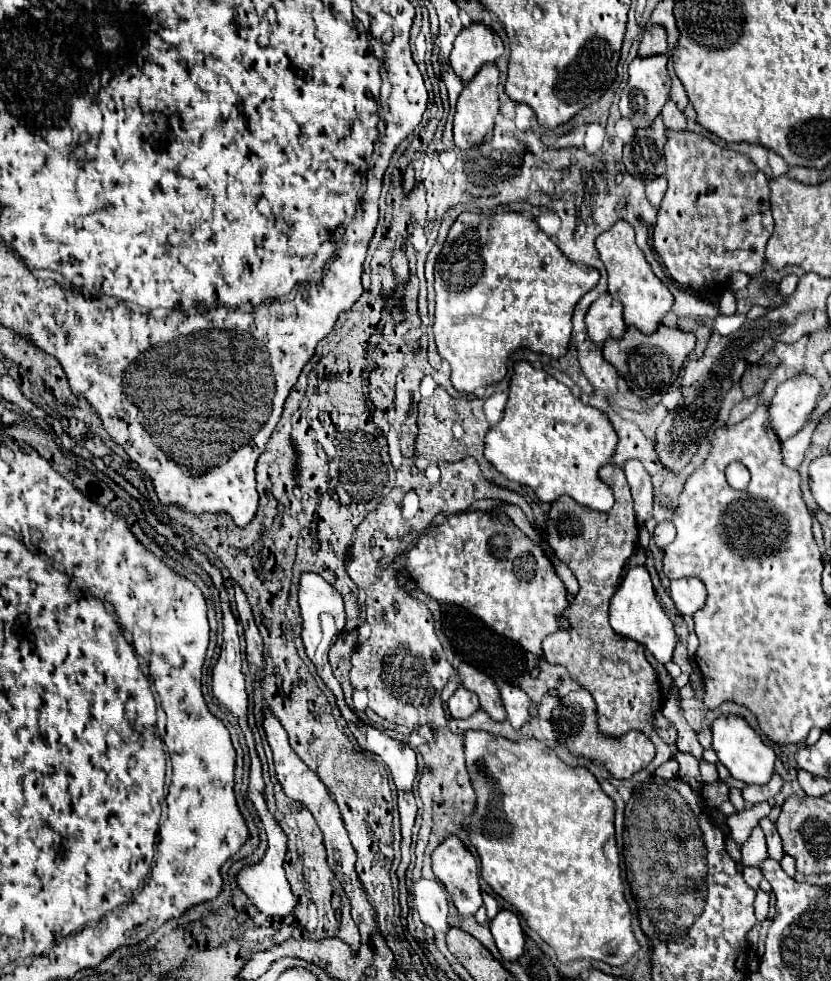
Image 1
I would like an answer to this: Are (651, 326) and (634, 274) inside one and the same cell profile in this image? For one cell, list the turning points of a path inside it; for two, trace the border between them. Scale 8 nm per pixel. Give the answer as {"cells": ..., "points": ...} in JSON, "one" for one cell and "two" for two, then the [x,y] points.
{"cells":"one","points":[[645,300]]}

